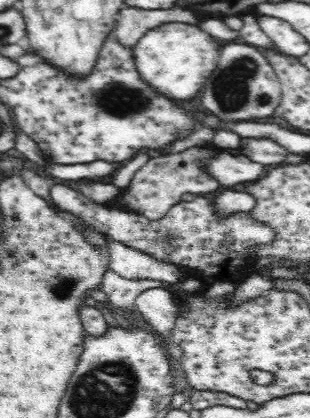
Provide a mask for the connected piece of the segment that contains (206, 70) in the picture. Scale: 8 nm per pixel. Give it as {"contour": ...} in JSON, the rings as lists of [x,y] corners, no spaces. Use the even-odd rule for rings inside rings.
{"contour":[[[197,22],[162,23],[150,29],[133,47],[133,65],[138,65],[142,77],[164,91],[170,99],[192,99],[204,87],[220,61],[220,41],[202,29]]]}

